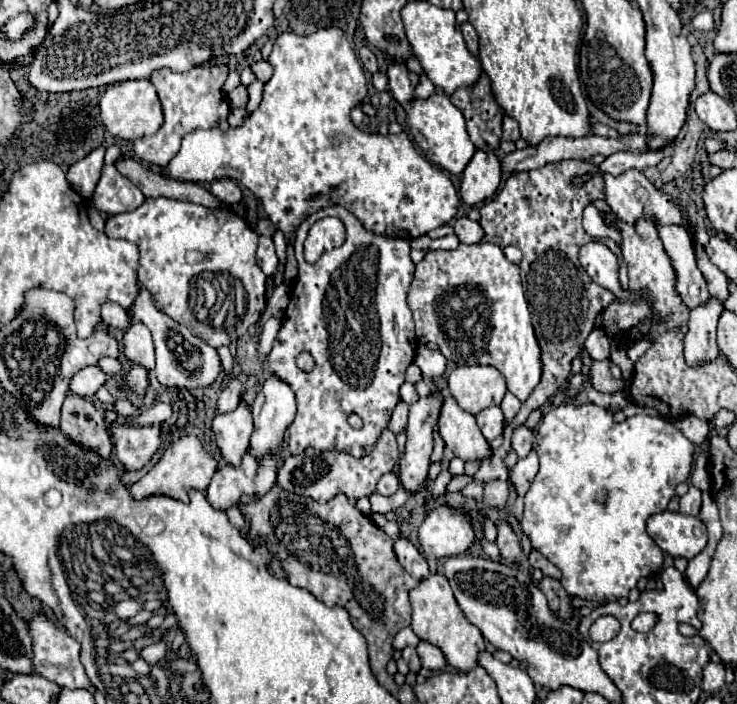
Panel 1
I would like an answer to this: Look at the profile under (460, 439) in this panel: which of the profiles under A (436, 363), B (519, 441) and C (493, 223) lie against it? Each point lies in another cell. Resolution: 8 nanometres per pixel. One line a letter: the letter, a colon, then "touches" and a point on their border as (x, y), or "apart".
A: apart
B: apart
C: touches (487, 456)

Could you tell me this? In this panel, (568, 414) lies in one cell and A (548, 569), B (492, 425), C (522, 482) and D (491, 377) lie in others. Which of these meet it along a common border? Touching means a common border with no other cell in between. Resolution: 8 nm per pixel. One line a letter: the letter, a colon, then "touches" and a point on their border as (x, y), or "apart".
A: touches (549, 561)
B: apart
C: touches (537, 471)
D: apart

